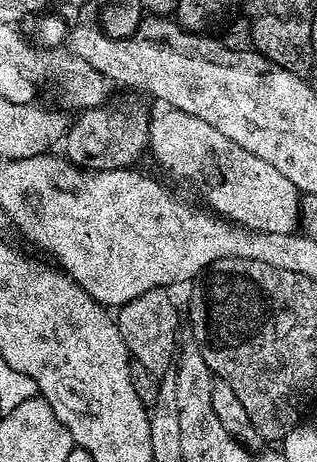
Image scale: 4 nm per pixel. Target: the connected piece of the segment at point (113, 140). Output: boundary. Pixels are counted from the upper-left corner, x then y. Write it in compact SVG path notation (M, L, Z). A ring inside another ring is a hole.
M128 104L125 108L90 108L79 113L77 120L71 121L66 137L68 144L67 159L80 168L86 168L93 172L113 171L116 168L129 168L139 165L136 164L143 158L144 152L149 151L148 146L148 125L150 123L150 112L147 112L140 104Z

